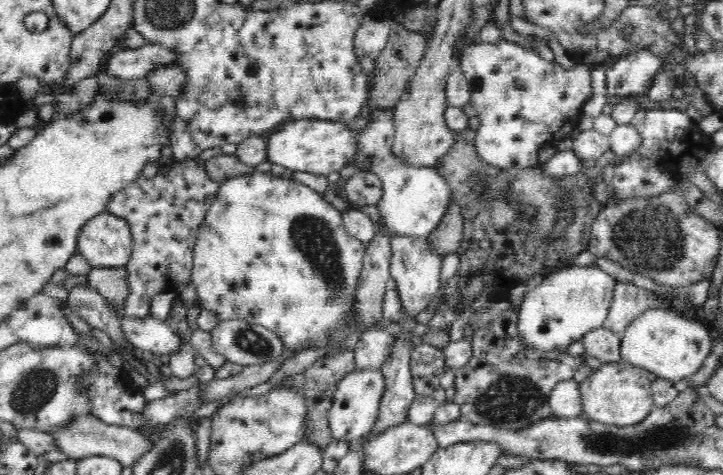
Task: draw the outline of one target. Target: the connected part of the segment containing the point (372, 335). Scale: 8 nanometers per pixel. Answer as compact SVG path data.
M372 327L362 331L355 345L357 368L381 367L392 352L393 335L384 327Z

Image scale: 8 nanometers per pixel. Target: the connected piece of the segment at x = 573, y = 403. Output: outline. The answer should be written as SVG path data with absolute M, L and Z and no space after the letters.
M572 378L559 382L550 393L548 404L554 417L576 418L582 414L580 385Z

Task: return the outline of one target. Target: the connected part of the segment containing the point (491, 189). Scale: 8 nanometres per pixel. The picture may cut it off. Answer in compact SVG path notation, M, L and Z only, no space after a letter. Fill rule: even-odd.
M469 127L456 133L448 154L434 166L451 187L451 204L458 207L463 222L463 239L457 250L460 263L455 304L450 307L452 312L459 315L466 312L466 308L470 308L486 288L494 288L494 303L506 301L509 290L524 284L532 276L542 276L544 279L565 268L575 267L570 260L589 250L592 225L607 204L596 198L596 184L600 184L596 174L601 173L599 170L588 176L578 173L565 177L549 175L548 169L540 165L523 170L493 167L478 154L475 136L476 131Z

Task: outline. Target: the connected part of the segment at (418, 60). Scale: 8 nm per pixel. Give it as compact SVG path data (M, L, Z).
M394 23L386 42L386 47L378 54L372 72L368 74L369 90L367 102L369 110L392 110L407 94L412 78L420 70L427 52L425 36L408 31L408 28Z

